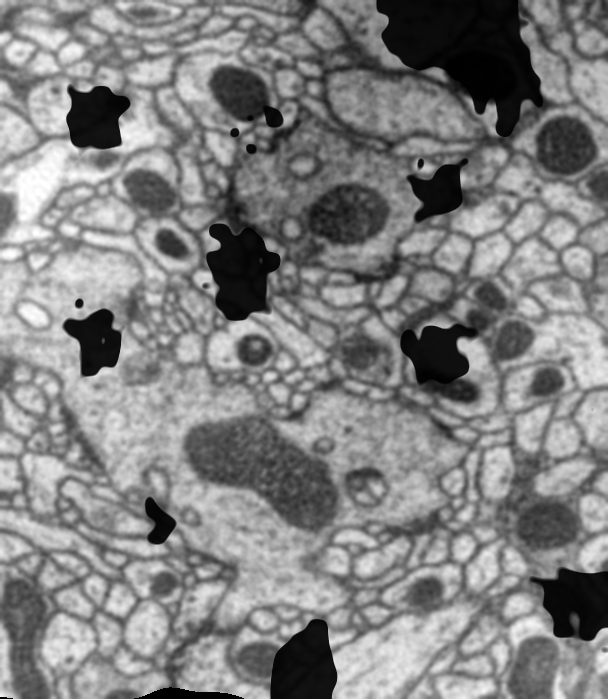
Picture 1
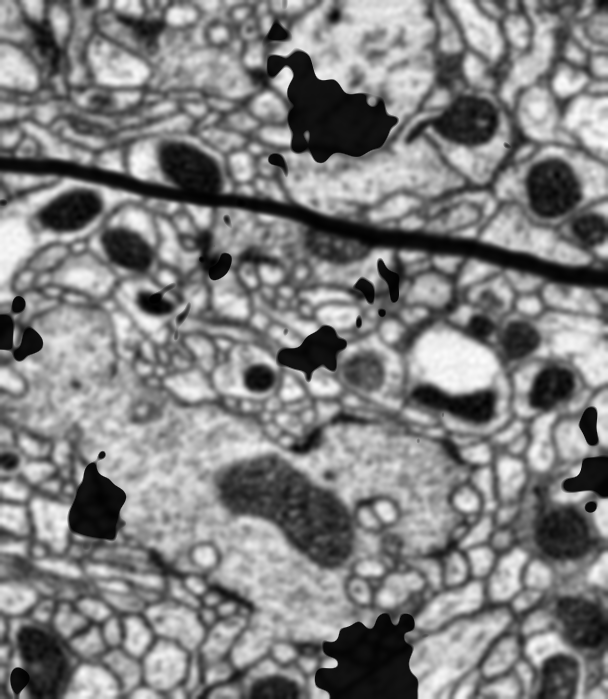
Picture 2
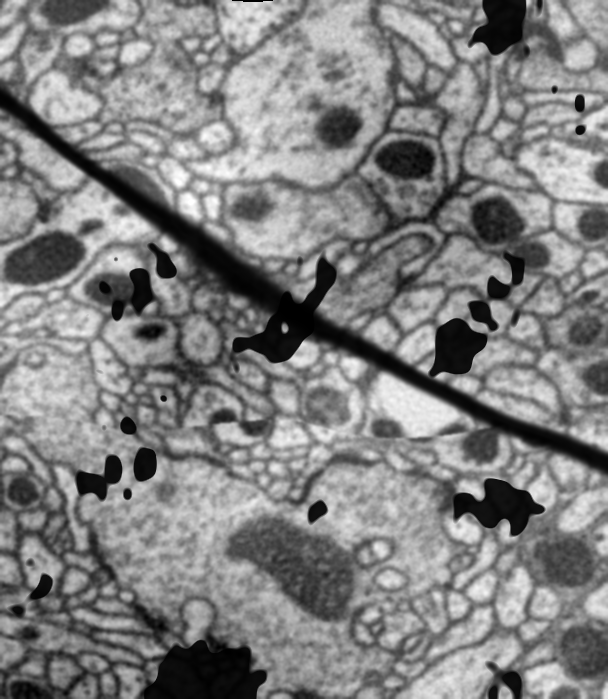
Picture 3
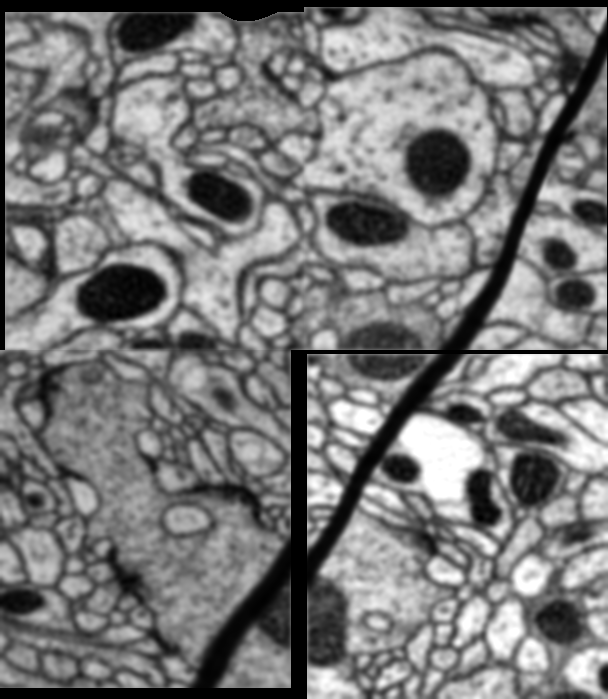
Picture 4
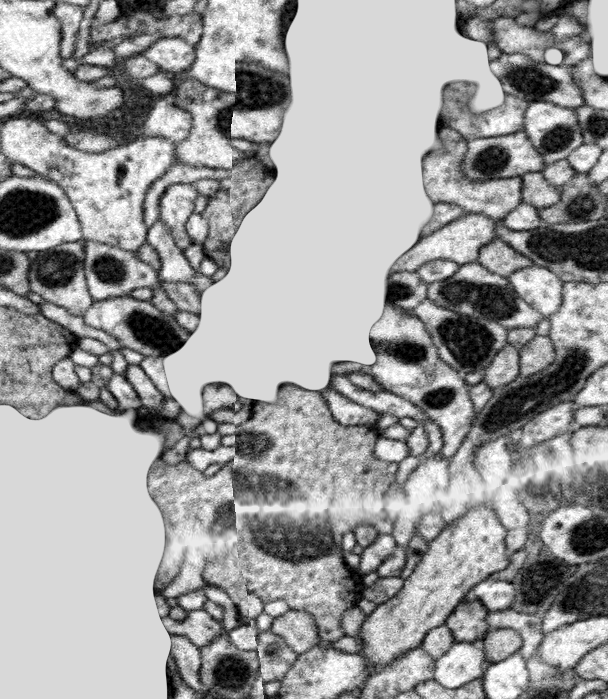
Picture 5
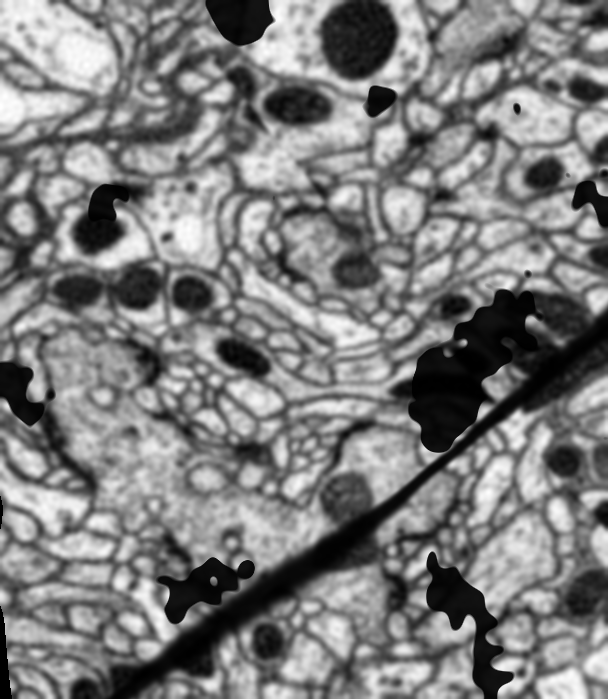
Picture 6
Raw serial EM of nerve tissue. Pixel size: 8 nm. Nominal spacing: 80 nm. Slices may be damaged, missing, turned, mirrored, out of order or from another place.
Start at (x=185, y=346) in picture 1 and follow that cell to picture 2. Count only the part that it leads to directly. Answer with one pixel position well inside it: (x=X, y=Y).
(x=191, y=387)

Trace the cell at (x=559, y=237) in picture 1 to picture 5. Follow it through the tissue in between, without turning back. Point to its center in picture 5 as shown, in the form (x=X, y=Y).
(x=460, y=242)

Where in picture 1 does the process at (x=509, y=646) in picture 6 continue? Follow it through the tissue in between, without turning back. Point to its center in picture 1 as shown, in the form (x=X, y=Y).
(x=482, y=635)

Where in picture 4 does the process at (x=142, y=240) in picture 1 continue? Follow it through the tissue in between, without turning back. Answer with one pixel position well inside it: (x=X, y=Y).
(x=219, y=391)

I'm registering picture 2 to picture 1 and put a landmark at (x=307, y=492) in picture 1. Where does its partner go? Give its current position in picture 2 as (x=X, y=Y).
(x=319, y=523)

